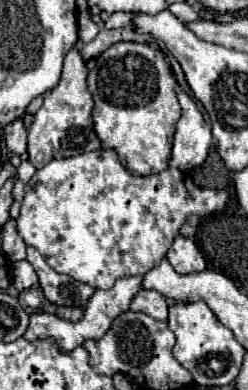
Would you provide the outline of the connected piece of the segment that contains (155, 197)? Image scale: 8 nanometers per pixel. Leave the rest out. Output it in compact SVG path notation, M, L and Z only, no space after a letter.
M96 150L74 158L52 160L44 168L36 170L32 180L26 184L26 196L16 220L16 230L26 246L34 246L56 272L68 274L92 288L106 290L114 286L116 278L146 274L150 268L158 266L190 214L210 214L224 210L226 204L228 194L224 190L200 190L192 178L188 174L184 178L178 168L168 168L154 176L134 176L120 164L114 150Z

